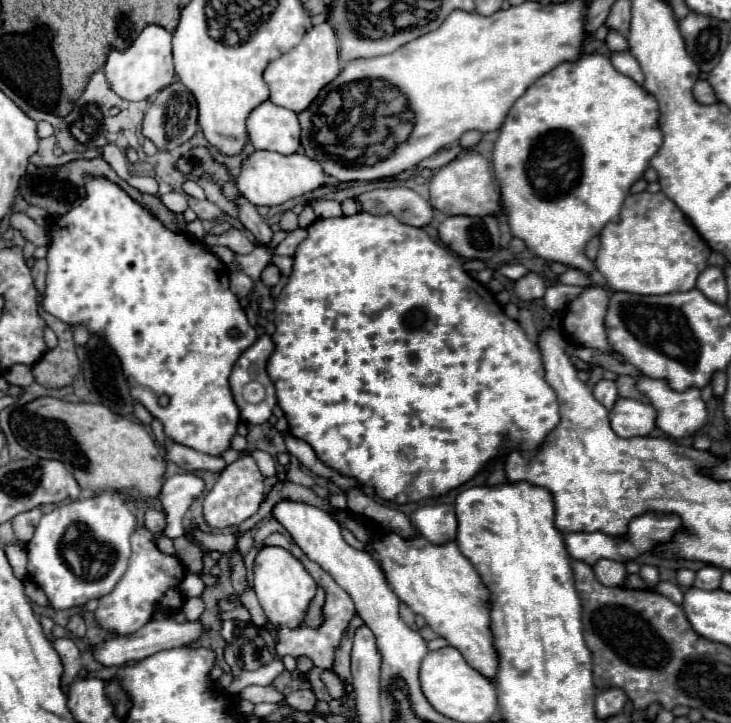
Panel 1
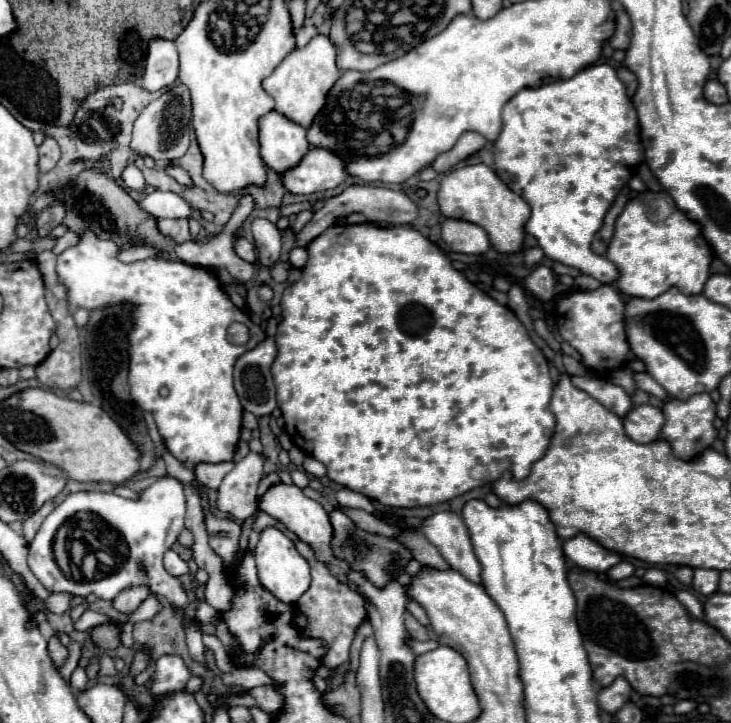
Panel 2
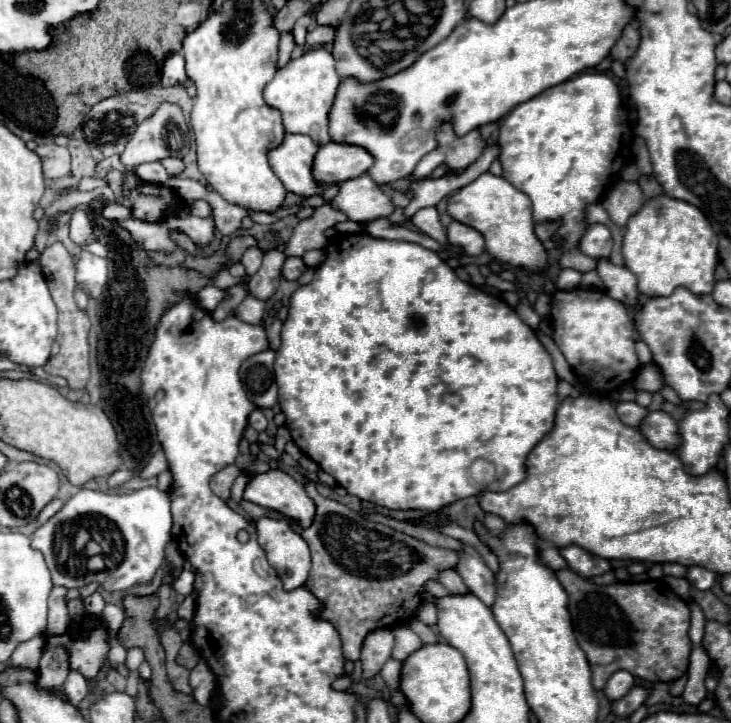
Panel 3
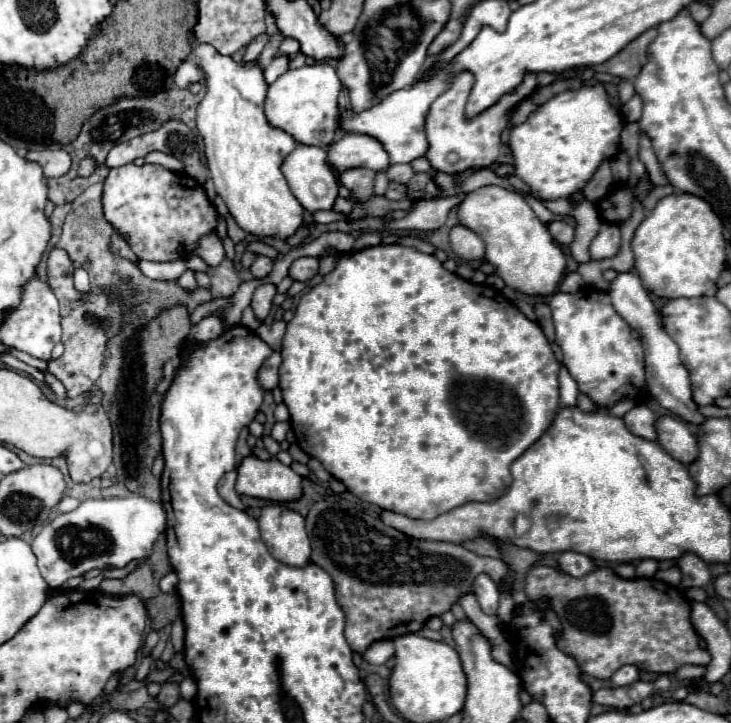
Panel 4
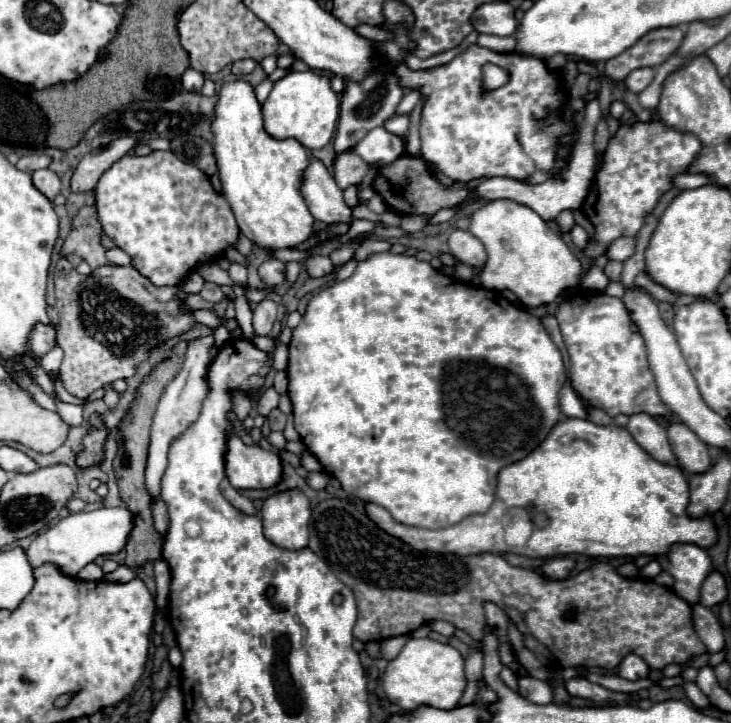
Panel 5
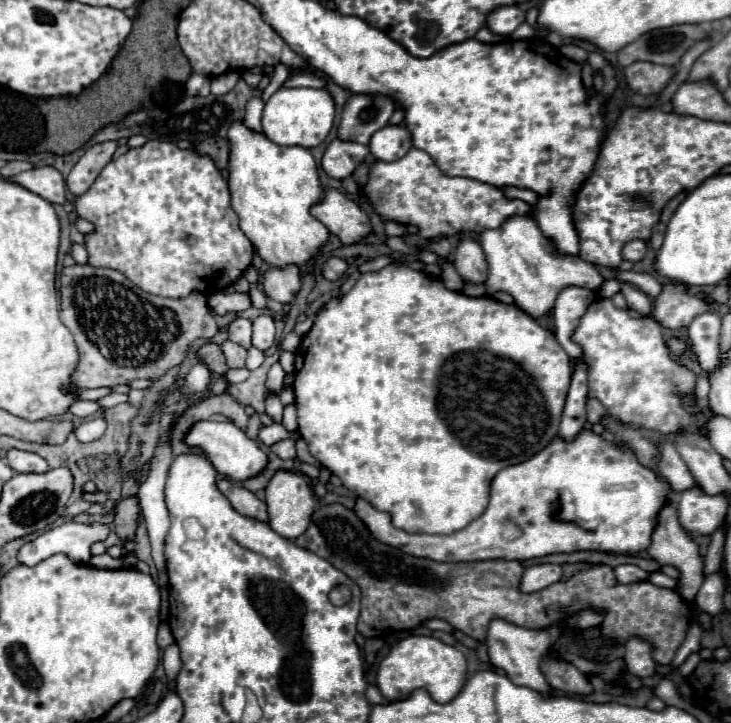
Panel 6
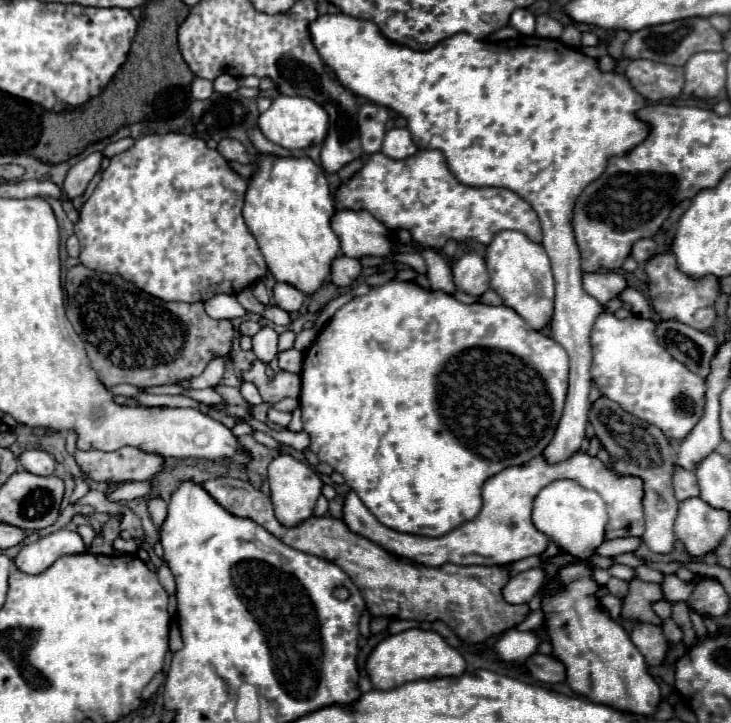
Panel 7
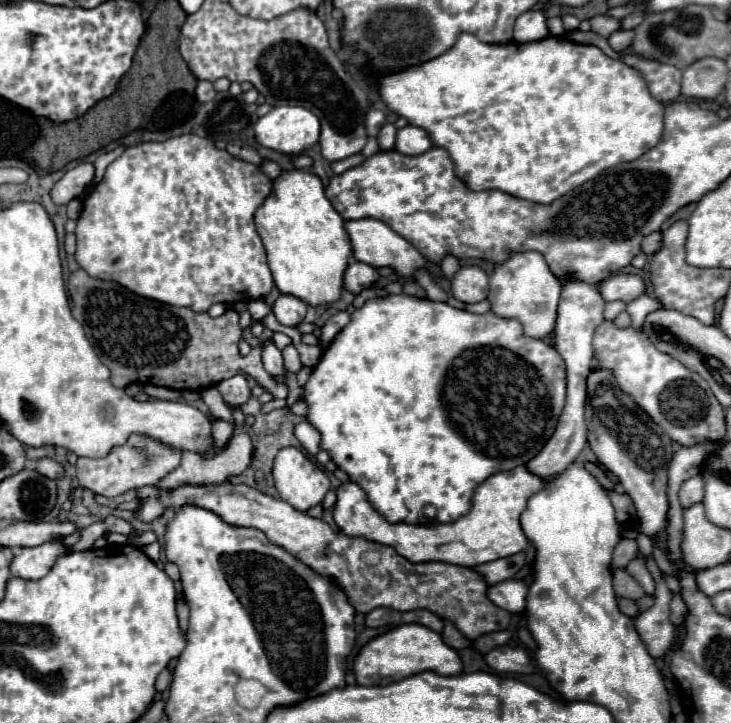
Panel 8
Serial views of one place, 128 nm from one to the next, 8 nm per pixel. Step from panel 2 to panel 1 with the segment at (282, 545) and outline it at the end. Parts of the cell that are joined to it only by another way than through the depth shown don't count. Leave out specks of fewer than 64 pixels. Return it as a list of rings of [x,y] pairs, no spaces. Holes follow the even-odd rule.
[[[262,546],[254,560],[254,590],[270,622],[288,624],[290,628],[298,628],[308,602],[316,594],[316,582],[312,580],[304,564],[296,560],[286,548]]]

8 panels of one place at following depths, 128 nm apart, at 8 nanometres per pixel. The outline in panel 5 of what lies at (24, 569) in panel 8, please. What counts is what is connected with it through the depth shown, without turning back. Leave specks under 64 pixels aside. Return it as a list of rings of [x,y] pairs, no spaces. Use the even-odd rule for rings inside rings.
[[[126,506],[118,508],[98,508],[94,512],[78,512],[62,518],[56,526],[38,534],[30,548],[26,550],[28,562],[32,568],[38,568],[46,562],[52,562],[62,568],[64,574],[76,576],[88,562],[94,562],[100,554],[116,554],[124,548],[128,532],[132,530],[132,514]]]

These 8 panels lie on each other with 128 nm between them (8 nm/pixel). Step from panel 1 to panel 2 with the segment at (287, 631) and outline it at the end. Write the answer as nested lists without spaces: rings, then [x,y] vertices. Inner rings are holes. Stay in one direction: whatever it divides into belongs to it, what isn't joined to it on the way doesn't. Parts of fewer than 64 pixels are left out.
[[[298,542],[298,552],[308,560],[310,568],[312,568],[312,584],[298,600],[298,610],[308,618],[308,624],[302,634],[326,640],[330,650],[328,650],[328,656],[324,658],[324,666],[338,668],[338,666],[350,662],[350,646],[352,646],[356,628],[368,618],[366,600],[362,598],[362,594],[358,590],[350,588],[348,584],[344,584],[336,576],[332,576],[328,570],[328,564],[316,558],[310,544]]]

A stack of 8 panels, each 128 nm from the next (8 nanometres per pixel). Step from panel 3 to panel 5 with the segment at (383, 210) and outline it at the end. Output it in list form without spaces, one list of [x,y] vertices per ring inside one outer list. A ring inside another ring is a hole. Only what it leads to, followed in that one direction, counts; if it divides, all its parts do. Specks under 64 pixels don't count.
[[[344,150],[340,154],[336,154],[334,162],[332,162],[332,172],[334,172],[334,180],[340,188],[348,188],[352,184],[360,184],[364,174],[368,172],[368,164],[352,150]]]

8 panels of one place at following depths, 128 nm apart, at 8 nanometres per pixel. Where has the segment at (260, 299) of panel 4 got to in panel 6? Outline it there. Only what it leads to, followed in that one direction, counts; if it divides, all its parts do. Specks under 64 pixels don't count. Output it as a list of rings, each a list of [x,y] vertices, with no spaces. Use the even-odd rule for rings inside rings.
[[[262,314],[254,320],[254,330],[252,330],[252,346],[266,352],[272,348],[276,342],[276,330],[274,330],[274,320],[270,314]]]

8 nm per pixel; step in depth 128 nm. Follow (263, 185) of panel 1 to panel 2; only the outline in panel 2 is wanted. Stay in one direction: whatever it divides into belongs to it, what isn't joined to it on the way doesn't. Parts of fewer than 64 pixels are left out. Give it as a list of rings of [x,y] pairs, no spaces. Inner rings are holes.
[[[310,148],[304,160],[282,176],[290,194],[312,194],[338,188],[348,178],[348,162],[326,148]],[[244,194],[242,200],[240,200],[238,210],[230,218],[230,222],[224,226],[222,234],[218,234],[216,238],[212,238],[204,244],[198,244],[194,240],[184,242],[184,244],[176,246],[176,254],[180,256],[180,260],[184,260],[192,266],[224,266],[224,268],[228,268],[232,278],[246,284],[254,274],[254,266],[244,264],[244,260],[240,260],[236,256],[236,252],[234,252],[234,234],[242,226],[242,222],[248,218],[252,208],[254,208],[252,196]]]

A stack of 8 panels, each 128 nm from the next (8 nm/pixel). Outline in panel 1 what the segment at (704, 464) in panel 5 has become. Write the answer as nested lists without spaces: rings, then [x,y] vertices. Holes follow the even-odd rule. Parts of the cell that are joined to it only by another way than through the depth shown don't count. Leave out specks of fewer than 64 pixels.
[[[620,398],[610,410],[612,430],[622,438],[648,436],[656,428],[656,410],[650,404]]]

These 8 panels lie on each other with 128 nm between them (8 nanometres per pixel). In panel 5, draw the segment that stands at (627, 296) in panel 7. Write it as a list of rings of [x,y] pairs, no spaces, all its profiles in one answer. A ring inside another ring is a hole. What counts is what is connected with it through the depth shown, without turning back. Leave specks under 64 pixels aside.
[[[596,264],[586,272],[586,276],[582,278],[582,288],[584,290],[592,290],[592,292],[604,292],[606,286],[610,284],[610,278],[604,274],[604,270],[600,270]]]

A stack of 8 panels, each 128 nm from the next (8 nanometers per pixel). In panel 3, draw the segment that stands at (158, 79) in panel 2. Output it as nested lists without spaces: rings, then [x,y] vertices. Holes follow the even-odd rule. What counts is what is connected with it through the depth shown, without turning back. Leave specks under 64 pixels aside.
[[[176,52],[172,56],[168,56],[168,60],[164,62],[164,72],[162,72],[162,86],[180,86],[188,82],[188,74],[186,74],[186,62],[182,52]]]

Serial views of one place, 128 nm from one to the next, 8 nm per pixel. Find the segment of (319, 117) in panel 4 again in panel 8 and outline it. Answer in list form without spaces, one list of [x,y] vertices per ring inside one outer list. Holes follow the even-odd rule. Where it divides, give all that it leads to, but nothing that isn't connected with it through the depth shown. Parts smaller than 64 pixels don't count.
[[[280,106],[262,116],[256,122],[254,132],[260,146],[298,156],[318,142],[320,122],[306,108]]]

